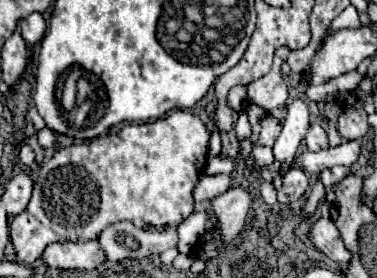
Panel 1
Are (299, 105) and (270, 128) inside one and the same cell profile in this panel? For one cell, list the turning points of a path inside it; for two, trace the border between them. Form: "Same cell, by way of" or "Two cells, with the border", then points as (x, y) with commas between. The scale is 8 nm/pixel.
Two cells, with the border (273, 149), (274, 144), (278, 139), (278, 136), (280, 136), (280, 134), (282, 133), (283, 123)

